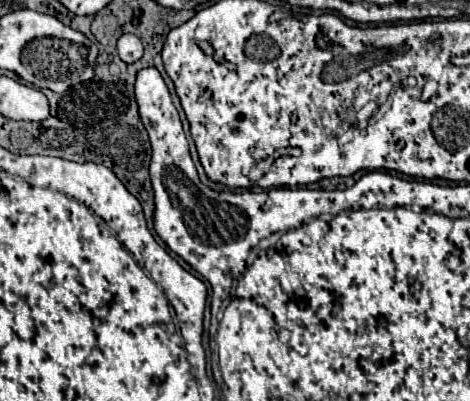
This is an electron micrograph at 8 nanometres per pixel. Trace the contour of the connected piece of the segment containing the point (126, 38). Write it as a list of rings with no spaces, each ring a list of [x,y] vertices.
[[[122,34],[118,38],[118,56],[126,64],[134,64],[136,60],[142,58],[142,54],[144,54],[144,46],[134,34]]]

